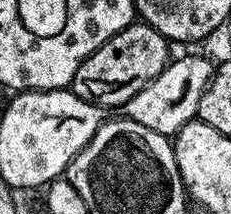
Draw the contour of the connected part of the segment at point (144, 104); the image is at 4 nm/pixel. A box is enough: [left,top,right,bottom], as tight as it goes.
[120,55,212,137]

